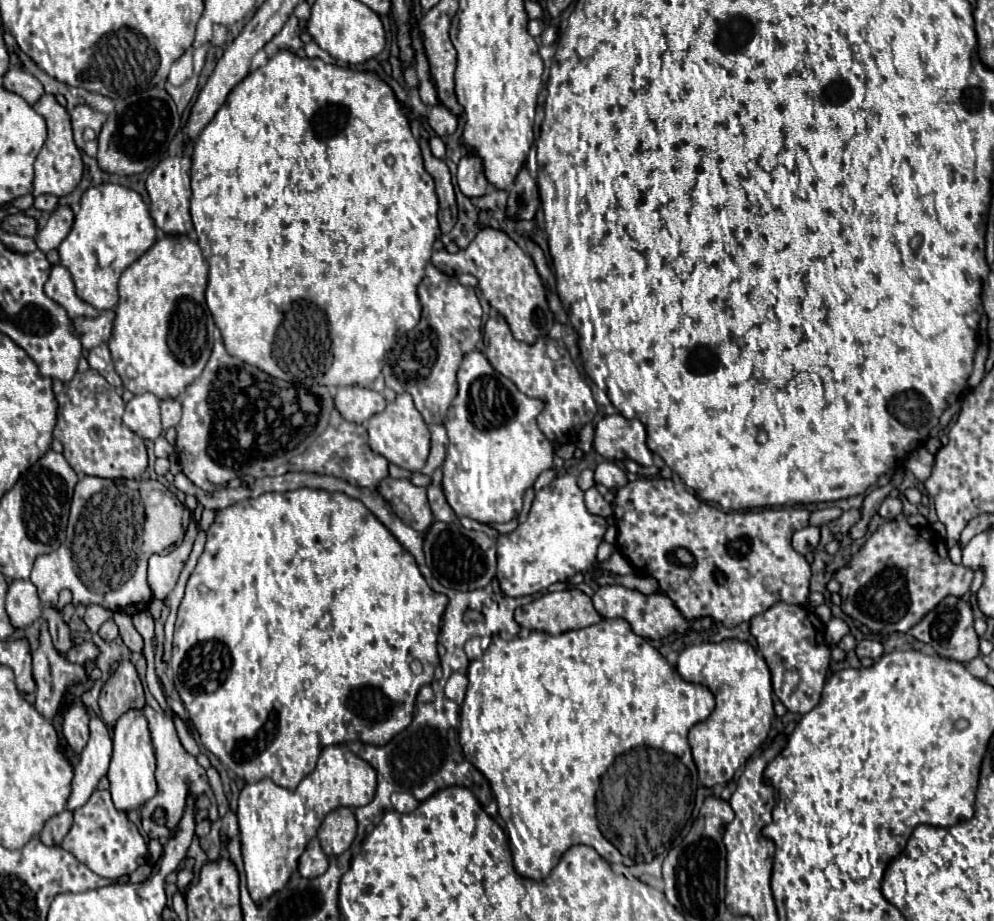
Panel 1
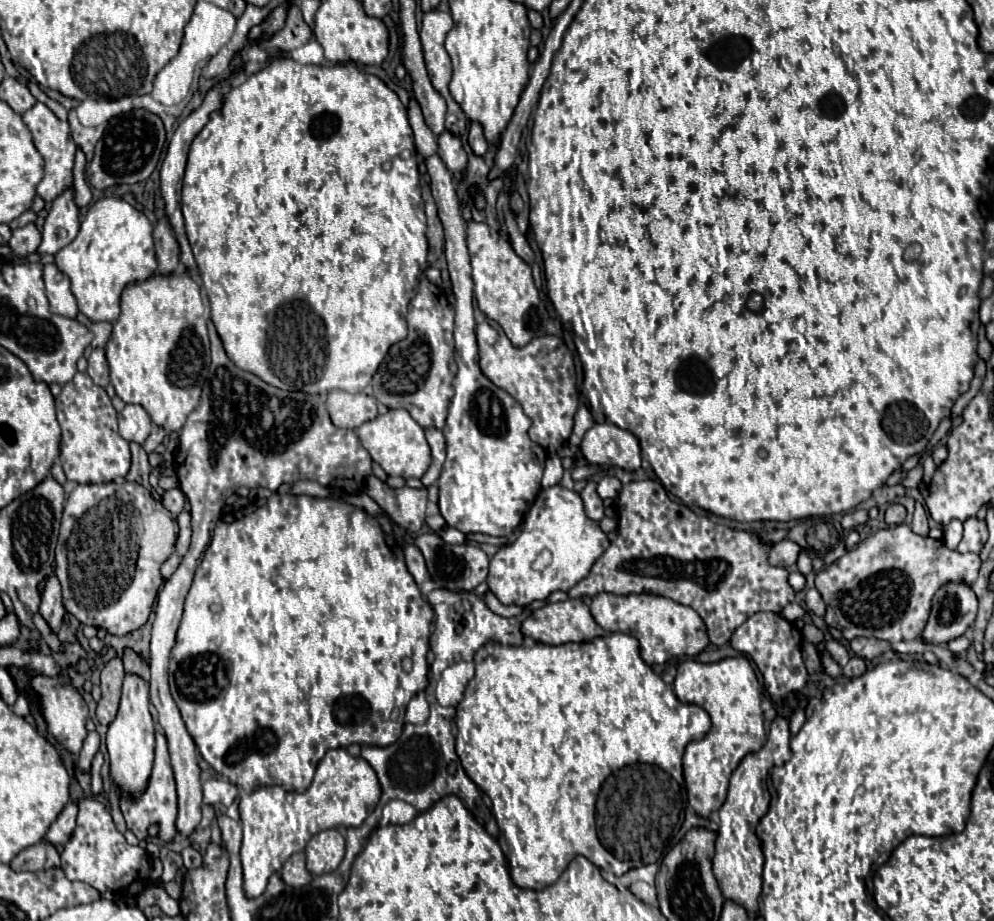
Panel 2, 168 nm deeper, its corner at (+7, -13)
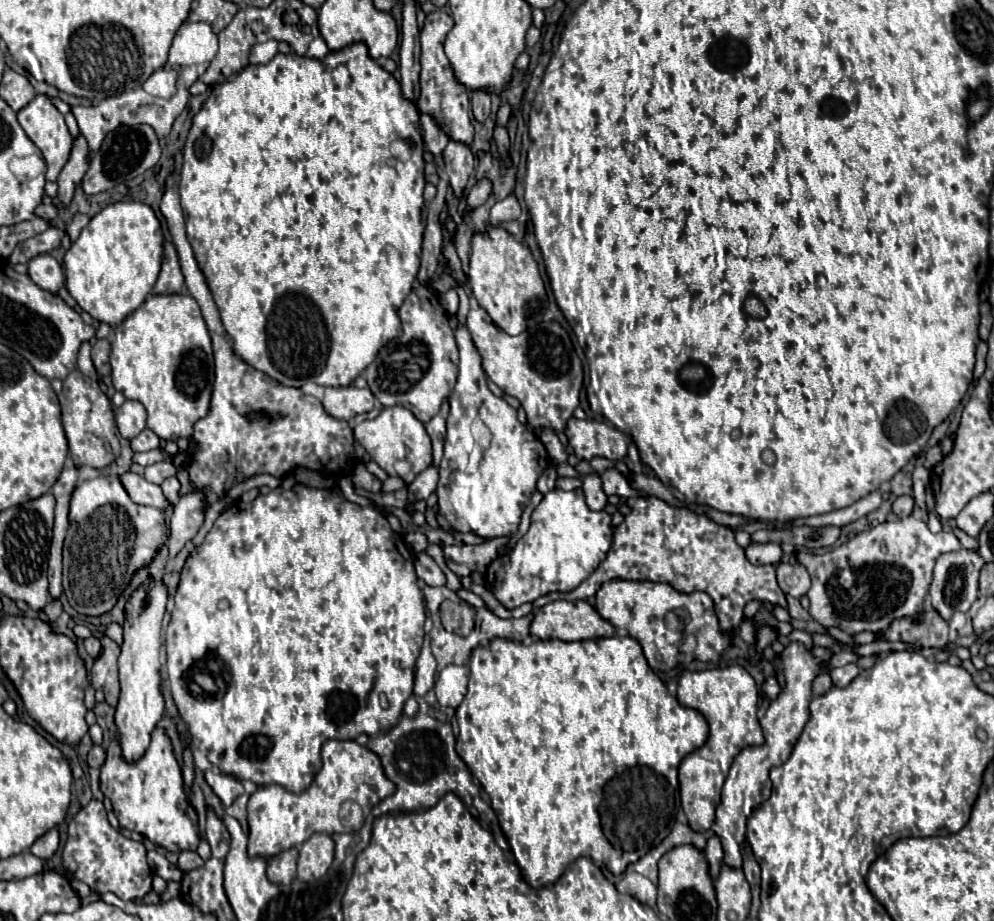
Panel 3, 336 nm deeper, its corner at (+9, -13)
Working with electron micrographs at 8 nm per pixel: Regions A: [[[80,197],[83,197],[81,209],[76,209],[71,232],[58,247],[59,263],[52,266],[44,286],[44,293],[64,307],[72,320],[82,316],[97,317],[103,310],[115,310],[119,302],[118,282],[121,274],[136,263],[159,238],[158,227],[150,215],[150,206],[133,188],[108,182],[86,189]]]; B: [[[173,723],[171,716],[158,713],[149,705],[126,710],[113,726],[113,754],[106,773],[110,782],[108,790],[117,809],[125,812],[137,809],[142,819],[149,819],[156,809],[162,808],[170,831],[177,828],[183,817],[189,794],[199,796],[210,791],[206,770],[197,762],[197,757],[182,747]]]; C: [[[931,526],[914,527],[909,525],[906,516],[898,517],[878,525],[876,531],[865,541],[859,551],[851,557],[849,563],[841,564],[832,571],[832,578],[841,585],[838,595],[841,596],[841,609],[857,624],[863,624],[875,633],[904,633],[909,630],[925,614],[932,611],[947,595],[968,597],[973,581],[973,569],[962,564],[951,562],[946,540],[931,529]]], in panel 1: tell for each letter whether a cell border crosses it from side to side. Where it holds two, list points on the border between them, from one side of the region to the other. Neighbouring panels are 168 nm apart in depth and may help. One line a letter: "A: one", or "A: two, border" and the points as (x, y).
A: two, border (59, 264), (62, 264), (69, 271), (76, 294), (99, 312)
B: two, border (142, 709), (151, 733), (157, 788), (154, 795), (140, 809)
C: one

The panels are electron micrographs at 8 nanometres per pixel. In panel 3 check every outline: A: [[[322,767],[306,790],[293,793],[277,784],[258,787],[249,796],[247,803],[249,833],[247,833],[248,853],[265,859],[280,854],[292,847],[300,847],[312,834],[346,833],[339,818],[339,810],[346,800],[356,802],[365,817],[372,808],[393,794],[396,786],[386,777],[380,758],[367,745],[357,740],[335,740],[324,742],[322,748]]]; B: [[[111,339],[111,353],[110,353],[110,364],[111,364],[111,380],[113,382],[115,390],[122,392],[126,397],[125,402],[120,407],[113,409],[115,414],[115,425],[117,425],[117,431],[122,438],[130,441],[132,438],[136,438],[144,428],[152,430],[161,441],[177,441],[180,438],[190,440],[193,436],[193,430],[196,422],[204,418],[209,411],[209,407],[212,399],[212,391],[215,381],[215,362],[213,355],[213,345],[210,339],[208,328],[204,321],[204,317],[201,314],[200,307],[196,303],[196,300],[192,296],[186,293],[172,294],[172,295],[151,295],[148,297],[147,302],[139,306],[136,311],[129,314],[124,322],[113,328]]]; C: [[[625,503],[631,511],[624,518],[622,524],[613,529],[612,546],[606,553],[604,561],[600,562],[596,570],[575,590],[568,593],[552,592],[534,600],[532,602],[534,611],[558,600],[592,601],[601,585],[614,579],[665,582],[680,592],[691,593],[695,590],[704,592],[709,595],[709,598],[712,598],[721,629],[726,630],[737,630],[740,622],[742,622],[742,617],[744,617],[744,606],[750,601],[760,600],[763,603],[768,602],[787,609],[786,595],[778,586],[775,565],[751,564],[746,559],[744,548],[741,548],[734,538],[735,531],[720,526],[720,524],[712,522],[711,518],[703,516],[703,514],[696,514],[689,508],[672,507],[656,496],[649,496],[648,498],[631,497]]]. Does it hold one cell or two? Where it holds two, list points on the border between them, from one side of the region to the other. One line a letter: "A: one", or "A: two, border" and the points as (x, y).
A: one
B: two, border (126, 399), (137, 399), (142, 404), (146, 412), (146, 427)
C: one

